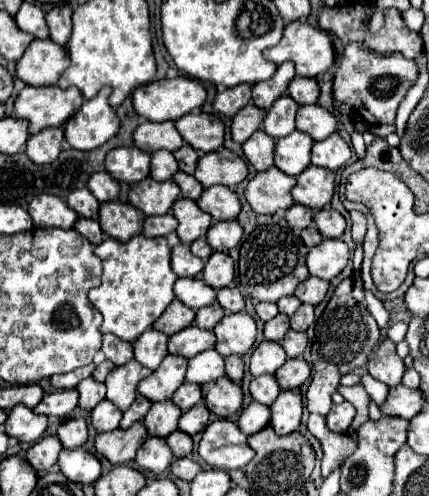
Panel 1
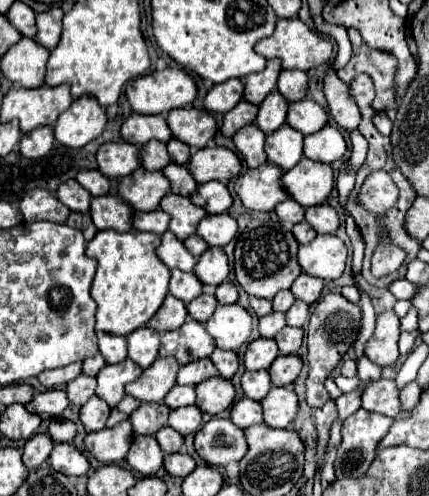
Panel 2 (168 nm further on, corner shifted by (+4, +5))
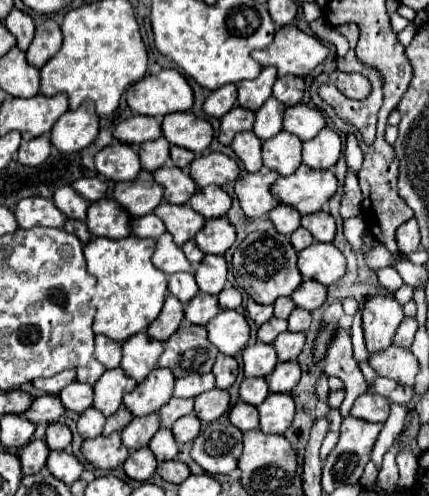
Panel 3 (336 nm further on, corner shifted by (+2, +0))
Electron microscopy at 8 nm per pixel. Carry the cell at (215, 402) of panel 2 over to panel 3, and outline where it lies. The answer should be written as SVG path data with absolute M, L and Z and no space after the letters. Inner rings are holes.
M222 388L208 390L206 394L200 394L194 404L194 412L204 422L218 420L226 410L230 408L230 394Z

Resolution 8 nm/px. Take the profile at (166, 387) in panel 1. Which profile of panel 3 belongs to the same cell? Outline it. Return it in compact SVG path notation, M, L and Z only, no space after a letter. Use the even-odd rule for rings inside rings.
M154 368L146 380L142 380L130 394L124 396L124 406L134 416L146 416L158 412L170 398L174 388L174 374L166 368Z

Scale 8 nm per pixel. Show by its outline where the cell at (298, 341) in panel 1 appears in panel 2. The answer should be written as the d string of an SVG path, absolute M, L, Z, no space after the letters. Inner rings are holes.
M284 327L280 329L280 333L276 333L276 343L278 343L278 349L280 349L280 355L294 355L298 353L300 345L302 345L302 337L304 337L304 331L302 329L296 329L296 327Z

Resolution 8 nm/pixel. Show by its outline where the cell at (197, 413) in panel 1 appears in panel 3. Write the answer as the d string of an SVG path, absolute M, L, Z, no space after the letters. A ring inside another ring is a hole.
M190 414L190 416L182 416L174 422L172 426L172 432L174 432L174 438L178 444L184 444L184 442L192 442L198 432L200 432L200 420L198 416Z

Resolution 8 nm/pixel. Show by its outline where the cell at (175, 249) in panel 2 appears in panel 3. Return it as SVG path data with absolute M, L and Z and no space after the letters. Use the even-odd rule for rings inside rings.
M164 232L158 238L158 244L156 244L156 252L152 256L152 262L164 274L194 272L194 266L188 262L188 258L184 256L182 248L174 244L174 240L170 238L170 232Z

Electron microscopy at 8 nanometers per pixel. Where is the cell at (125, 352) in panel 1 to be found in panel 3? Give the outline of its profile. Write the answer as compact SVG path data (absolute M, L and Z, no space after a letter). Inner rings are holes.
M96 336L96 360L106 368L118 368L122 360L122 344L114 342L106 336Z

